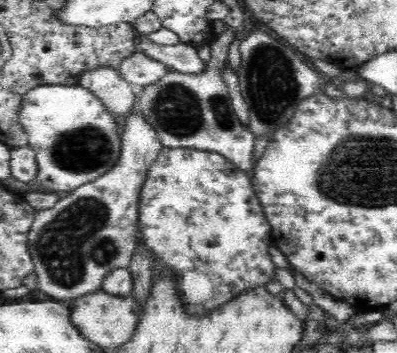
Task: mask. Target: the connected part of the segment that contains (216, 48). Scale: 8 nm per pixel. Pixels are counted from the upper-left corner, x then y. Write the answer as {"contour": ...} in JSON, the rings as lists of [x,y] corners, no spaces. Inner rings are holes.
{"contour":[[[225,25],[223,31],[210,45],[210,60],[201,73],[169,71],[153,85],[143,86],[135,111],[140,111],[145,120],[153,126],[159,142],[165,148],[191,148],[223,155],[239,170],[252,169],[255,153],[255,134],[247,125],[242,125],[233,112],[227,86],[221,78],[221,67],[227,63],[229,45],[235,37],[235,30]]]}

